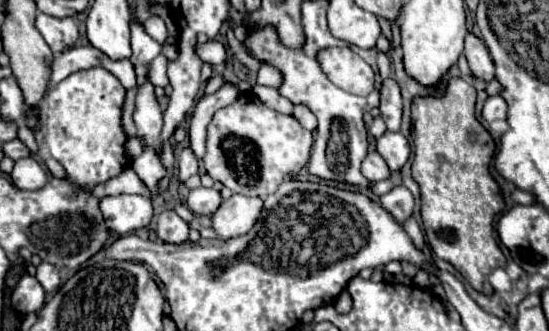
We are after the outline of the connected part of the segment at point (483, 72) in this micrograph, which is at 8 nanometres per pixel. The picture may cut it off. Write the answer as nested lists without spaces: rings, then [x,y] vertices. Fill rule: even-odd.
[[[469,34],[469,46],[465,46],[465,56],[471,68],[471,74],[479,80],[491,82],[495,78],[495,68],[489,56],[489,50],[485,42],[473,34]]]

